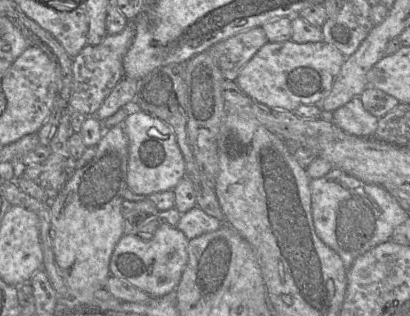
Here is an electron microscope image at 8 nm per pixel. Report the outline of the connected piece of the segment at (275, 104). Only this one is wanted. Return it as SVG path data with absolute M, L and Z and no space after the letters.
M324 41L315 43L267 42L239 71L236 84L253 100L268 107L295 111L300 105L317 105L332 89L346 57L333 45Z

